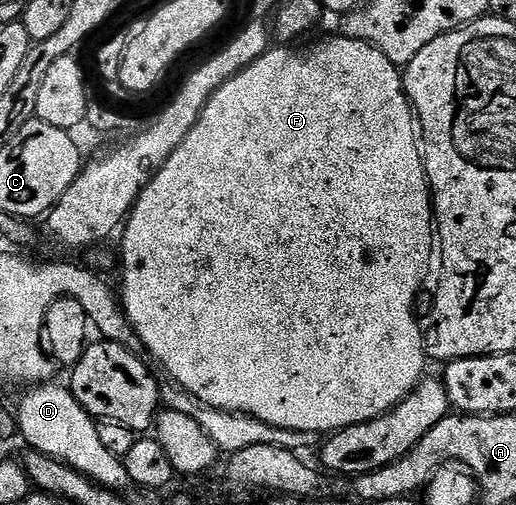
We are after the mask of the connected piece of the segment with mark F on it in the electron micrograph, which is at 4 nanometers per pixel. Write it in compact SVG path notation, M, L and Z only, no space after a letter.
M337 37L327 43L318 43L307 55L301 55L293 51L293 46L278 45L273 49L267 49L252 65L248 65L236 77L232 77L208 101L208 105L200 113L196 125L184 137L184 141L168 157L168 161L154 175L154 180L140 193L140 197L134 203L129 216L121 228L122 235L122 259L120 255L120 267L122 263L122 291L120 287L120 302L126 313L126 320L130 322L137 342L146 346L145 354L155 359L168 374L173 382L194 399L206 403L209 407L215 407L221 411L234 411L238 415L250 415L254 419L264 421L273 427L288 429L289 431L317 431L319 433L333 433L343 431L346 427L360 425L388 413L404 397L414 392L415 387L422 382L427 374L426 363L426 336L423 324L418 324L414 316L414 302L422 291L422 282L430 271L430 258L436 255L436 220L434 218L434 204L430 193L430 183L426 179L426 160L423 148L420 146L420 131L416 126L416 112L410 105L410 99L406 96L406 87L402 83L403 72L380 49L376 49L372 43L365 43L359 39L347 39Z

